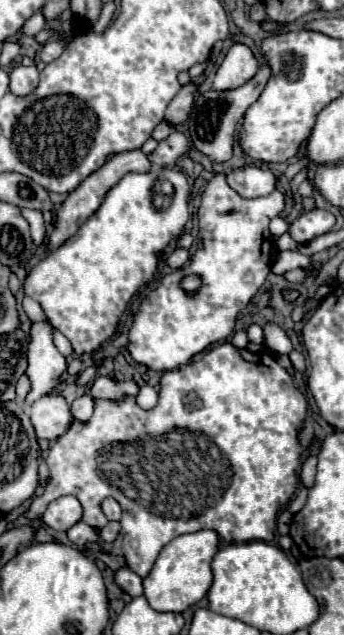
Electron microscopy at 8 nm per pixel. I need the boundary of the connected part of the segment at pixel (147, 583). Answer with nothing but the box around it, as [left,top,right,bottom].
[144,530,218,612]

